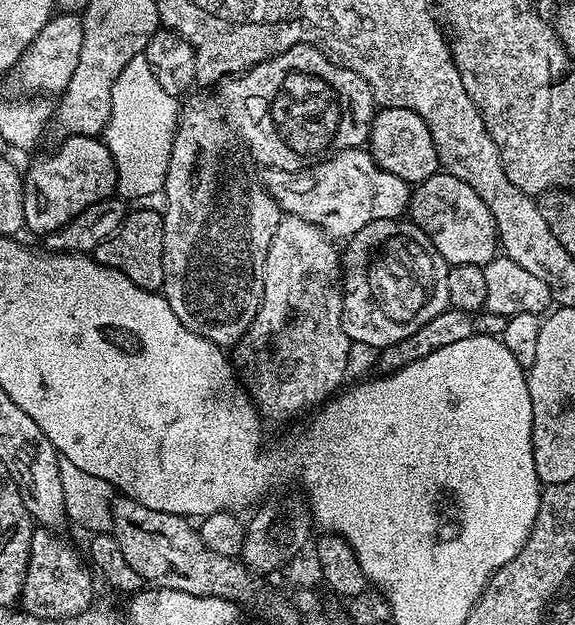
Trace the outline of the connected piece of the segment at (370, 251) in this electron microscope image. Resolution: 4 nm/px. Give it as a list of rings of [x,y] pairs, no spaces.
[[[402,218],[386,219],[385,221],[373,221],[369,225],[365,225],[365,229],[361,229],[350,239],[346,240],[345,250],[341,255],[341,286],[343,289],[343,328],[345,333],[351,339],[352,344],[359,345],[364,343],[367,347],[375,347],[382,349],[393,345],[409,337],[411,333],[417,332],[421,326],[429,321],[433,321],[433,317],[437,317],[449,307],[449,277],[447,276],[448,263],[445,257],[441,257],[441,253],[437,253],[437,249],[433,245],[433,241],[429,241],[429,237],[425,237],[425,233],[420,227],[415,226],[410,221],[404,221]]]

